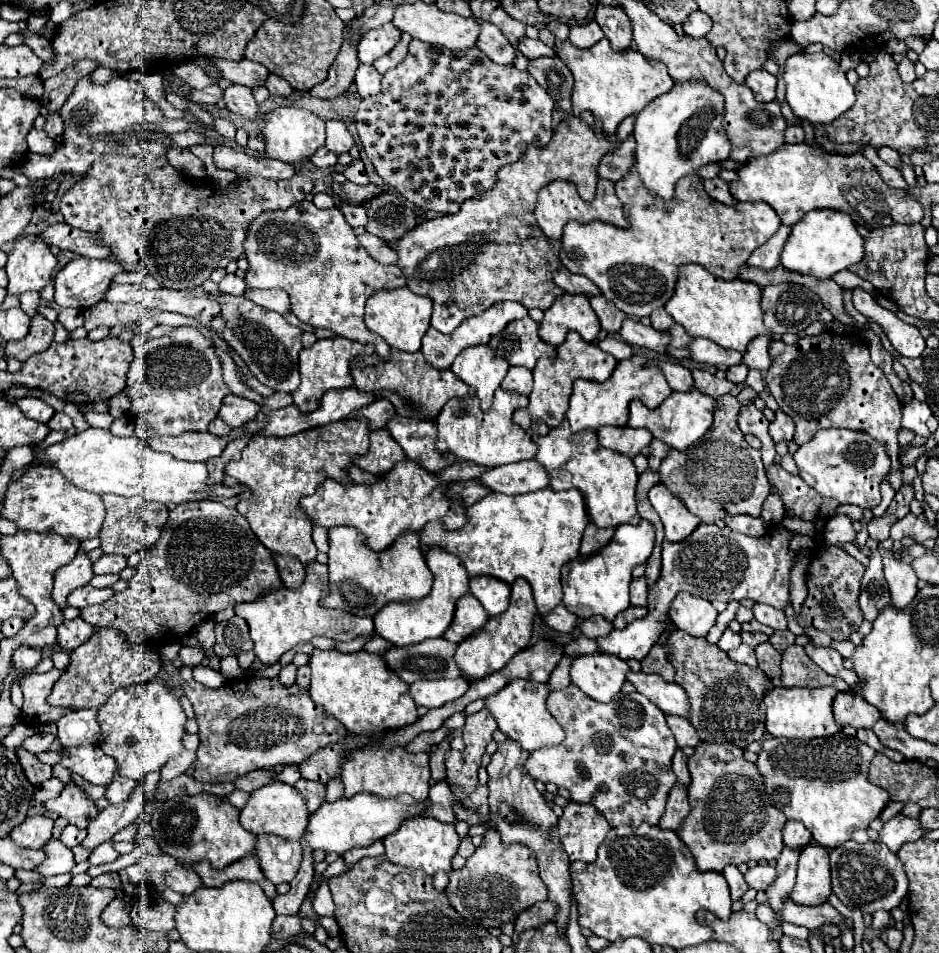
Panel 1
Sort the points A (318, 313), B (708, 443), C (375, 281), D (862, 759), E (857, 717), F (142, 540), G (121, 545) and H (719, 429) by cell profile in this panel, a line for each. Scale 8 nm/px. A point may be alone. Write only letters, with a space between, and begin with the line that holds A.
A C
B H
D
E
F G

